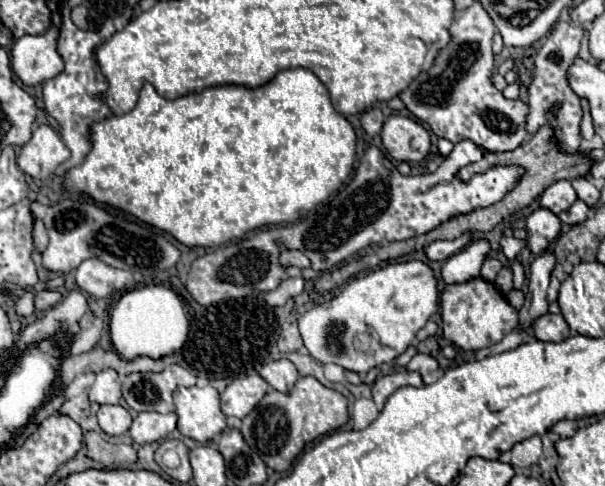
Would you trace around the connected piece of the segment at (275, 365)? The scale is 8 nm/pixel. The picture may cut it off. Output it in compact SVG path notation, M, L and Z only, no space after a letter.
M287 358L265 364L259 374L279 392L289 392L295 386L295 382L299 380L299 372L297 372L295 364Z

